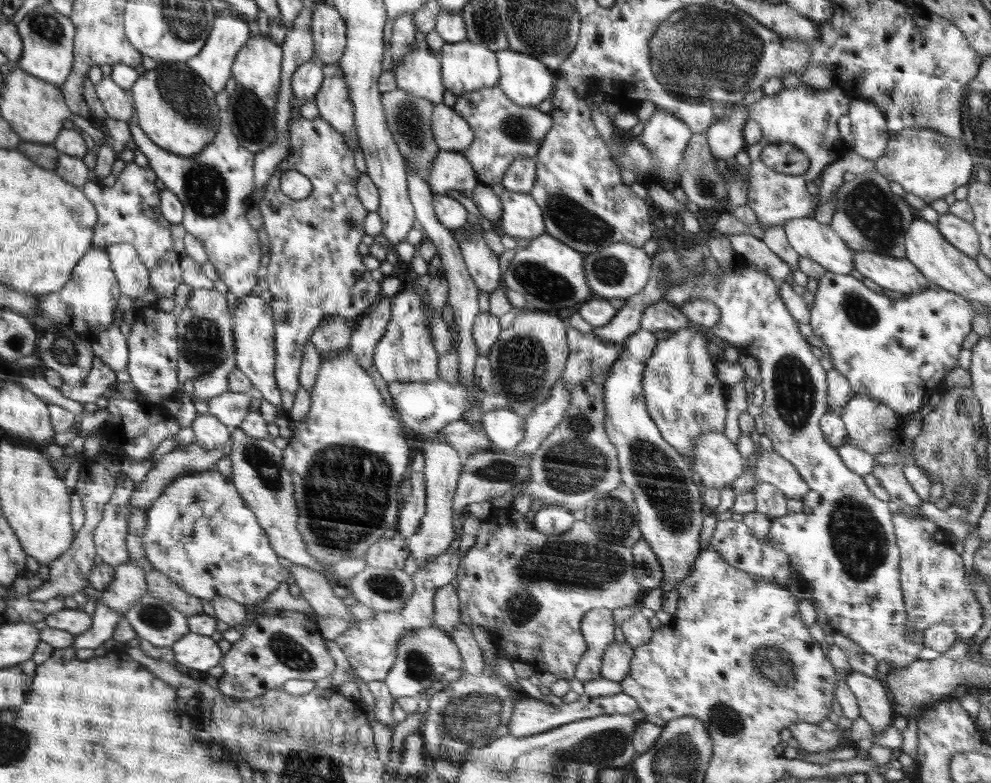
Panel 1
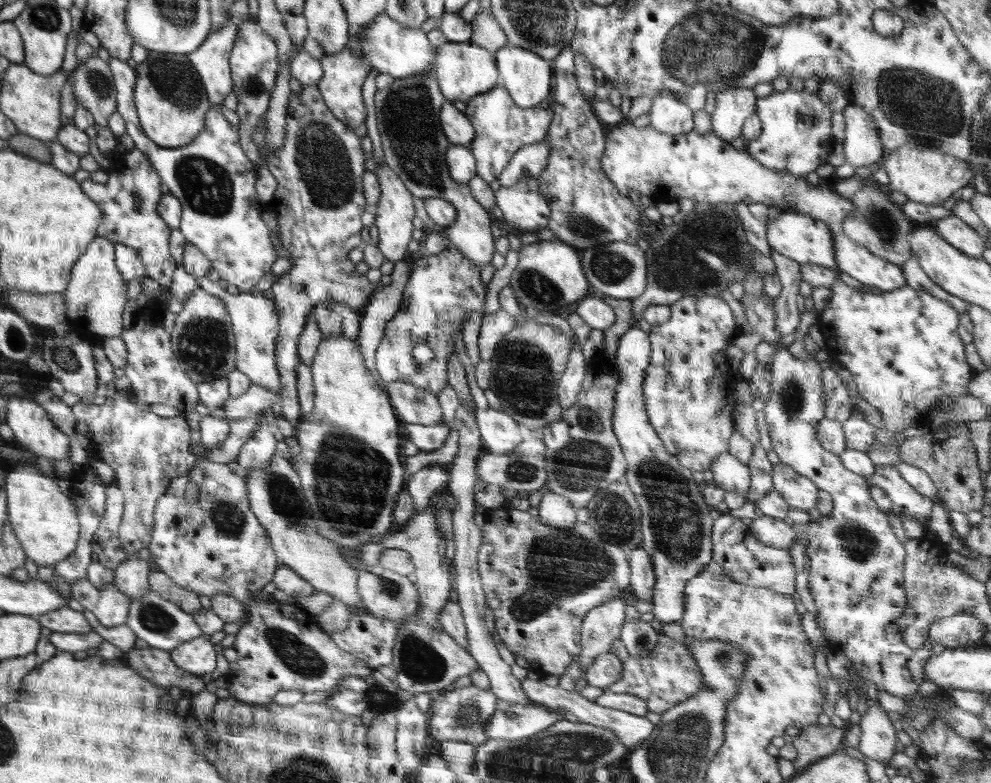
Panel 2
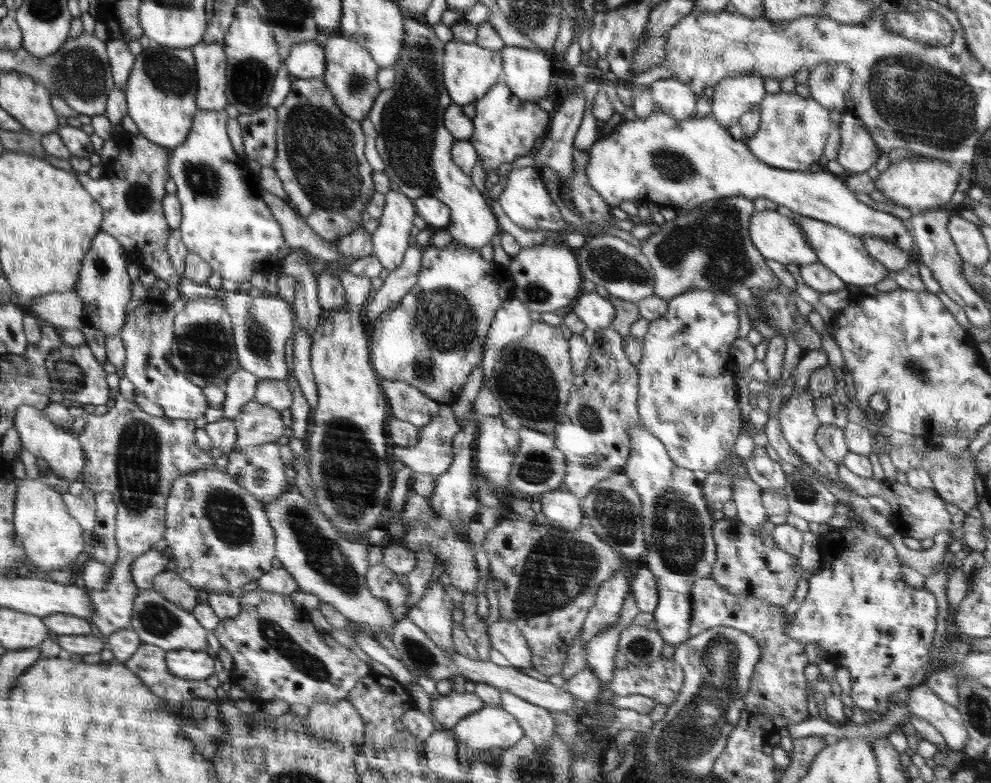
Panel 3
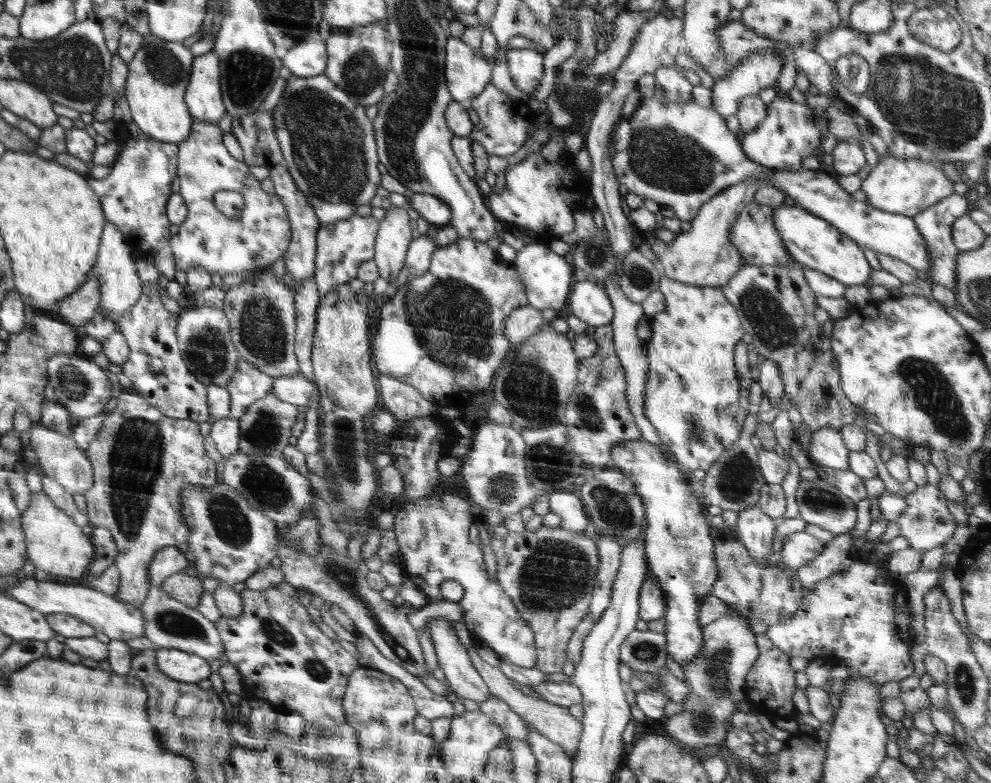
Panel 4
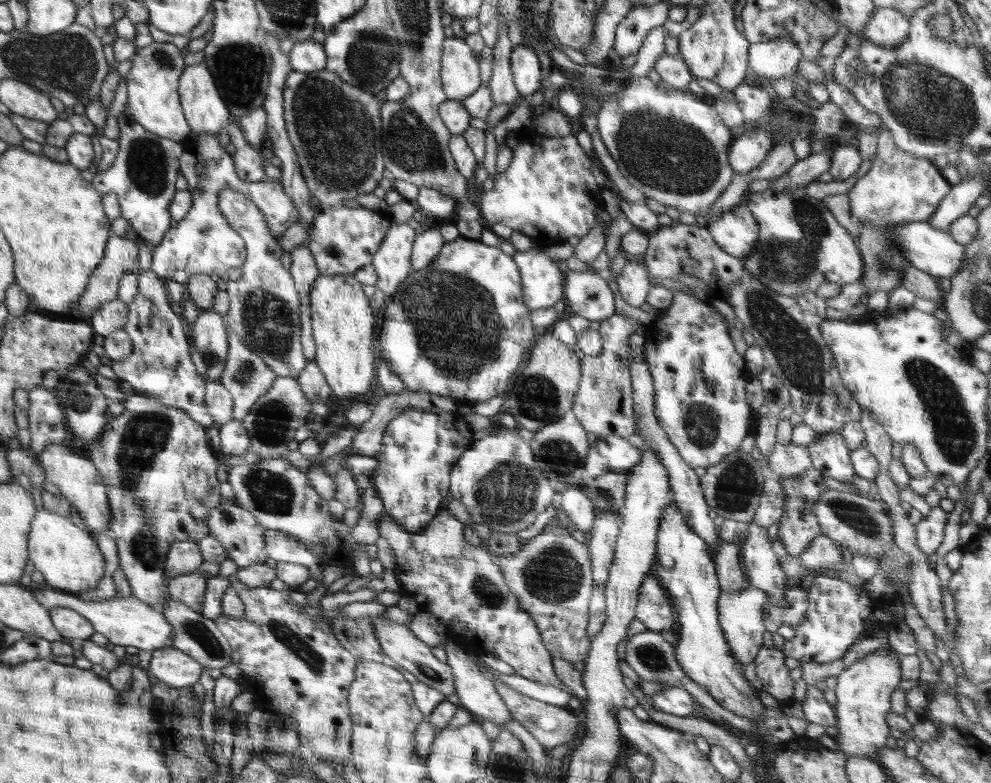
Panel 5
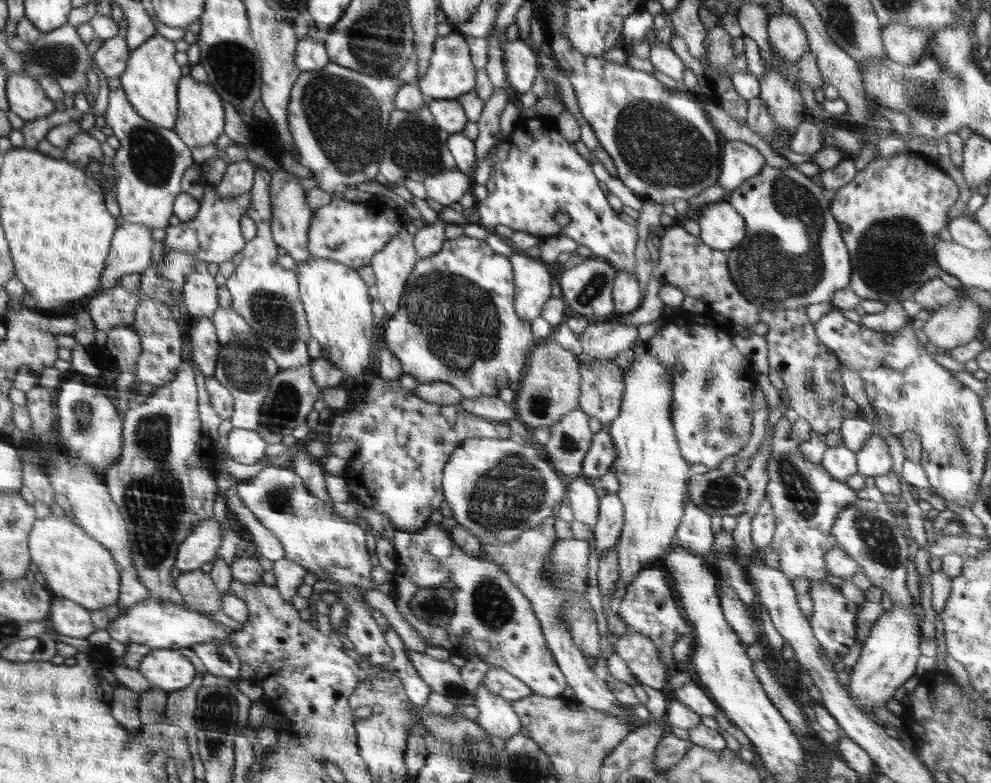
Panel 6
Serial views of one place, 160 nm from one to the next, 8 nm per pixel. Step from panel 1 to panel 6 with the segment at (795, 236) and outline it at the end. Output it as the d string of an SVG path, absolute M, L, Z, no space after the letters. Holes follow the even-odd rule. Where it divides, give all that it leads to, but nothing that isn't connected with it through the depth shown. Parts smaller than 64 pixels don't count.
M726 199L708 203L697 224L700 225L699 237L702 242L714 250L735 250L746 236L744 219Z

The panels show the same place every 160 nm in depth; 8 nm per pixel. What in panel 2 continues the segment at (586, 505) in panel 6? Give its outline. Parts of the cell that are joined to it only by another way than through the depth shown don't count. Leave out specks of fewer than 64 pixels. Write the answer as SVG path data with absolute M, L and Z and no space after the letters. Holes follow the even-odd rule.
M543 491L543 498L534 511L542 523L553 527L572 527L576 520L577 509L568 500L554 492Z

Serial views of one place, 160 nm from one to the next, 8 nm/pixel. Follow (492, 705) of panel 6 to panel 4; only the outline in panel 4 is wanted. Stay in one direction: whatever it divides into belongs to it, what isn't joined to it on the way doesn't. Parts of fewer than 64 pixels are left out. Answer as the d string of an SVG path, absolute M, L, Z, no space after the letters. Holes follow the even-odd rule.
M436 616L427 620L424 629L427 629L432 636L438 666L444 670L444 676L447 684L449 684L451 697L464 703L469 700L480 705L489 699L489 690L487 689L486 683L482 680L480 673L473 665L467 648L460 643L460 640L456 636L457 632L454 630L453 625L454 622L445 616Z

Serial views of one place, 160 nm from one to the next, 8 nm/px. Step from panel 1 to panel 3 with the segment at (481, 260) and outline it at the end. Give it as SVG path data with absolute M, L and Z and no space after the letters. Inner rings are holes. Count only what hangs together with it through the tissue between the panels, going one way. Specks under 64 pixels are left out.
M403 16L405 26L405 41L403 52L393 66L395 70L395 83L389 90L383 90L374 101L368 118L376 129L376 149L385 164L386 176L398 190L411 199L423 196L435 196L451 210L450 222L446 230L452 235L456 243L465 247L480 249L490 243L500 228L496 216L486 194L482 194L474 185L471 175L467 175L451 157L451 149L456 139L445 127L445 110L451 105L451 98L446 92L443 80L443 54L445 44L437 38L432 26L424 20Z

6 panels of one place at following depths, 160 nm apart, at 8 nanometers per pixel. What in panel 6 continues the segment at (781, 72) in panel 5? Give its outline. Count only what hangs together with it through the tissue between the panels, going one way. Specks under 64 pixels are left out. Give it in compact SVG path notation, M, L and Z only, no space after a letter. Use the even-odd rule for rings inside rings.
M784 11L769 18L767 33L772 51L782 56L792 67L809 51L806 31L794 16L788 15L788 12Z

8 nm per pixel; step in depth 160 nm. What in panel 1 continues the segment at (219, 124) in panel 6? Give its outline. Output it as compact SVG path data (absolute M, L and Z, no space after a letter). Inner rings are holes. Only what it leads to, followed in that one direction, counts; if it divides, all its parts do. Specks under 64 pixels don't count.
M223 10L216 12L215 27L212 28L210 38L208 38L203 50L195 56L194 59L187 60L187 64L193 69L206 83L214 89L216 93L222 92L228 78L230 78L230 66L234 66L238 52L242 50L248 39L250 39L250 30L246 26L246 22L242 22L238 18L237 12L234 10Z

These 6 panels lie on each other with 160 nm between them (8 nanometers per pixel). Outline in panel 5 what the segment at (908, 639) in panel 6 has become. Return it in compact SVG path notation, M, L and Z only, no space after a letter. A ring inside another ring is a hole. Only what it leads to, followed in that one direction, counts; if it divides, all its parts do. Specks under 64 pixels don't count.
M876 649L844 669L837 677L837 702L834 710L838 735L835 736L835 740L848 759L860 755L877 760L877 752L890 736L886 714L891 710L890 696L898 688L902 678L900 658L897 652L889 653L884 649Z

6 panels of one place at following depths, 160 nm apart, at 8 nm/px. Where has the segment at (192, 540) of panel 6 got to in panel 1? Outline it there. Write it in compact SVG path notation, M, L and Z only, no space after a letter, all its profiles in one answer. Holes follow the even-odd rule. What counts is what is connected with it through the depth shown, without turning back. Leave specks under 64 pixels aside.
M124 563L115 567L114 578L106 589L98 593L98 601L124 614L146 594L145 572L139 566Z

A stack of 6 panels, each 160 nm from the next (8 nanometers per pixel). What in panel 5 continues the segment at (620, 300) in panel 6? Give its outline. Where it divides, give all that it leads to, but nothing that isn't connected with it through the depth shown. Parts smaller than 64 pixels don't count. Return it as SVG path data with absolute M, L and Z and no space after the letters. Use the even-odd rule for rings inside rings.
M631 257L617 276L617 284L624 302L630 306L642 306L651 289L649 272L642 259Z

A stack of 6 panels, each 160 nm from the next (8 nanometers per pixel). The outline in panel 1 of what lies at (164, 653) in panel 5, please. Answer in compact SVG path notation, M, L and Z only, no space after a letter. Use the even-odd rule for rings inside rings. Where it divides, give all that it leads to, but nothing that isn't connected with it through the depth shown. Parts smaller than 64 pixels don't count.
M194 632L182 636L171 648L175 660L199 676L223 660L222 650L210 636Z

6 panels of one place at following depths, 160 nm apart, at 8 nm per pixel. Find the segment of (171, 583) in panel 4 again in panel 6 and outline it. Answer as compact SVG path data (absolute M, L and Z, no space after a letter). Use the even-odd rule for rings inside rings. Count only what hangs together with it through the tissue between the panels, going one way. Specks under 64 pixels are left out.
M196 569L182 572L175 578L176 588L183 593L183 599L190 608L213 613L223 606L223 594L216 588L209 573Z

